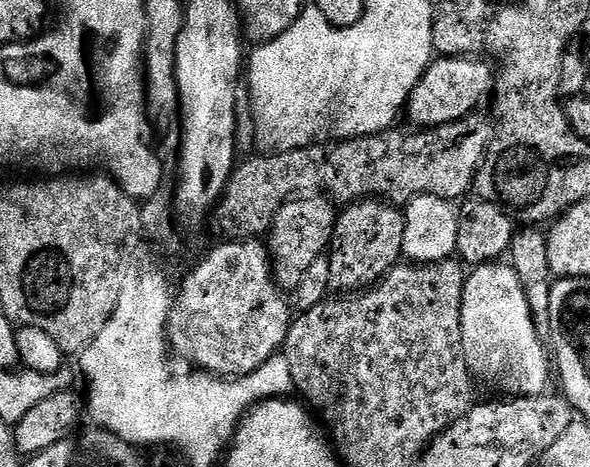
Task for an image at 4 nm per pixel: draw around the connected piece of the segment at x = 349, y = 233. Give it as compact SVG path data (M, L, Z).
M377 198L351 202L343 210L334 219L334 238L329 244L330 284L338 292L361 292L403 261L406 215L395 203Z

